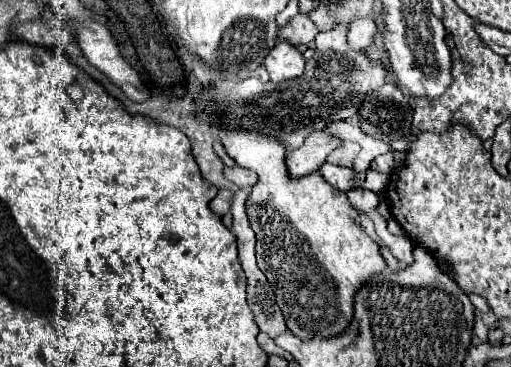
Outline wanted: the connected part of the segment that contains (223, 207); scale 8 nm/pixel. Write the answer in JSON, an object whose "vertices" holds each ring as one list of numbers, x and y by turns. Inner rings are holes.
{"vertices":[[221,191,221,193,209,203,209,207,211,207,213,213,217,213,217,215,223,217,223,215,229,211,229,193,227,193,227,191]]}

